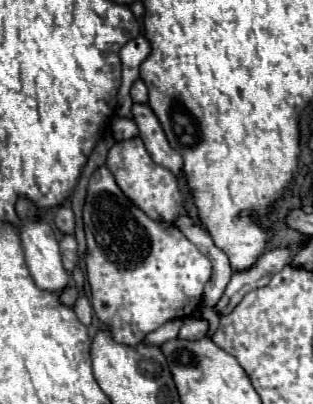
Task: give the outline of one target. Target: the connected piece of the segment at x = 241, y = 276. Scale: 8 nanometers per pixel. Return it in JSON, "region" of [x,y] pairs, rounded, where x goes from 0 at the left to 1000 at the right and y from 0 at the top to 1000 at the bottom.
{"region":[[[898,611],[898,616],[872,616],[840,626],[808,661],[776,666],[776,671],[751,671],[712,735],[700,743],[684,767],[693,777],[722,780],[744,767],[744,760],[776,740],[783,725],[847,710],[866,686],[904,666],[904,656],[930,651],[930,621]]]}

